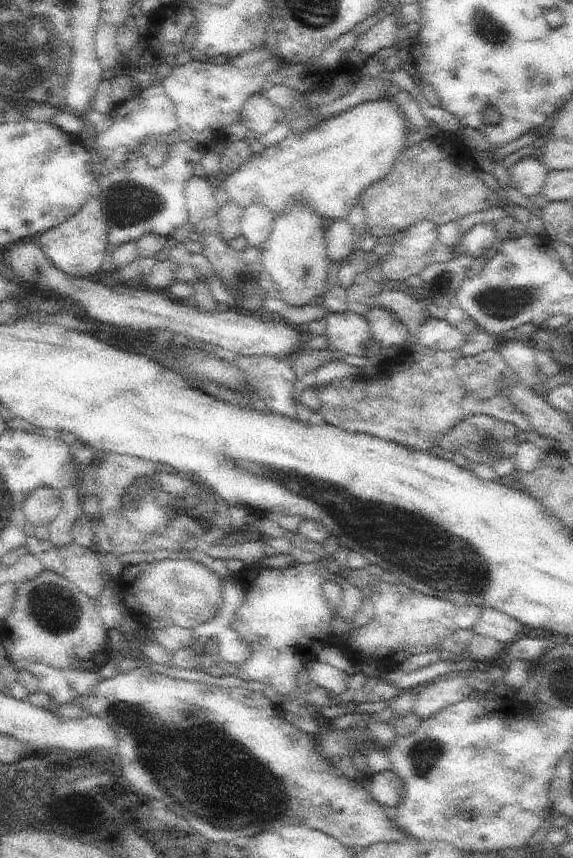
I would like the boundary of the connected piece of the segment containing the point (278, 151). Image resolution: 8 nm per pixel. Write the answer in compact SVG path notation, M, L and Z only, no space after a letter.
M387 94L386 97L377 101L367 101L358 104L335 117L321 120L317 125L312 126L311 129L306 129L304 132L298 134L289 132L287 137L279 143L265 147L261 153L253 154L248 162L245 162L237 171L234 171L234 174L231 174L229 177L220 178L219 184L225 188L229 195L229 200L235 202L244 209L250 205L261 204L267 206L277 215L278 213L286 211L293 203L304 203L317 211L326 223L331 223L338 219L346 219L352 208L359 204L359 200L362 198L364 192L366 192L366 189L370 188L379 180L382 180L390 170L392 170L394 163L397 161L397 156L400 156L400 153L408 146L405 143L407 134L408 125L405 116L398 110L392 96Z

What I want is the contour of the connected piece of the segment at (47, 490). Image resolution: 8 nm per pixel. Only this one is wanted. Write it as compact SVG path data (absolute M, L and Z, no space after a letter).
M52 487L37 488L25 500L23 514L33 527L47 526L54 522L62 508L62 495Z

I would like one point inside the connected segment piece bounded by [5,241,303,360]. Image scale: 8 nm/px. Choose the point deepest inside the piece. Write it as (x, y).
(124, 306)

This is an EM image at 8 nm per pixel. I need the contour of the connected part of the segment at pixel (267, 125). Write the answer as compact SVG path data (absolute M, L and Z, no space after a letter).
M256 93L242 107L238 122L243 123L248 130L262 136L276 128L276 124L284 119L283 111L283 108L275 104L270 98Z

